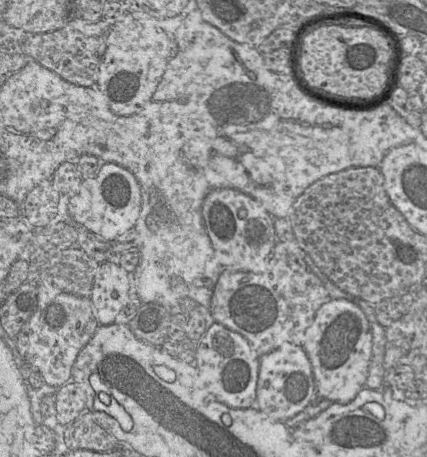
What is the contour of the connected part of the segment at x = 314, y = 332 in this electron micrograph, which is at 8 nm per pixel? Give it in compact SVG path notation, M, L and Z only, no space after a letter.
M277 218L275 220L276 233L279 237L279 240L285 243L285 250L288 253L286 255L286 259L289 262L287 266L288 271L279 271L278 273L278 271L221 270L212 293L210 312L217 323L241 334L244 338L246 338L258 357L261 357L264 354L267 354L268 352L283 345L302 345L311 363L317 394L330 400L332 403L348 403L352 401L357 393L364 387L367 379L372 355L372 335L370 325L361 308L353 302L353 296L338 287L317 267L311 257L300 246L298 246L299 244L294 236L290 218Z

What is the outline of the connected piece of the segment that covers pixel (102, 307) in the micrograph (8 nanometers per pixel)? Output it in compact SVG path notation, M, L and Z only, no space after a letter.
M117 261L99 263L90 302L98 325L110 325L127 303L131 290L131 274L126 272Z

